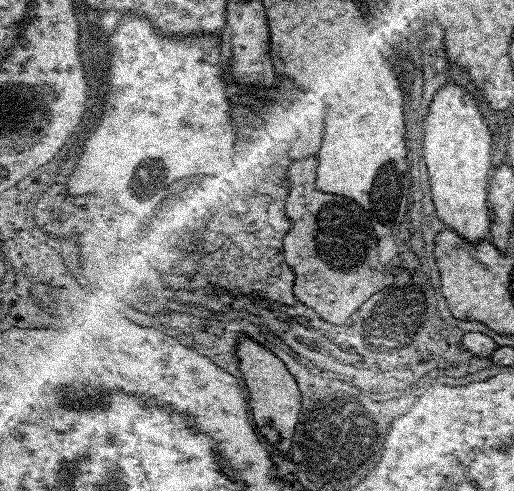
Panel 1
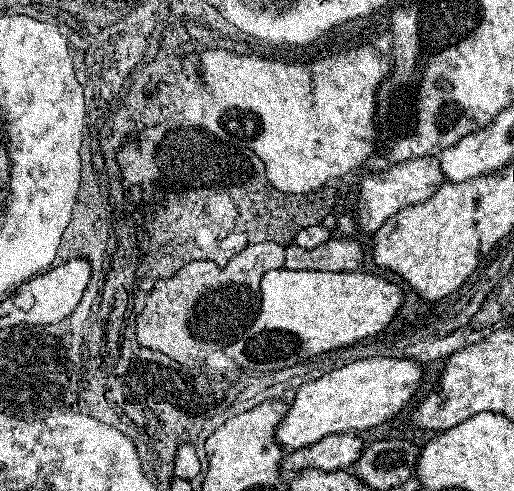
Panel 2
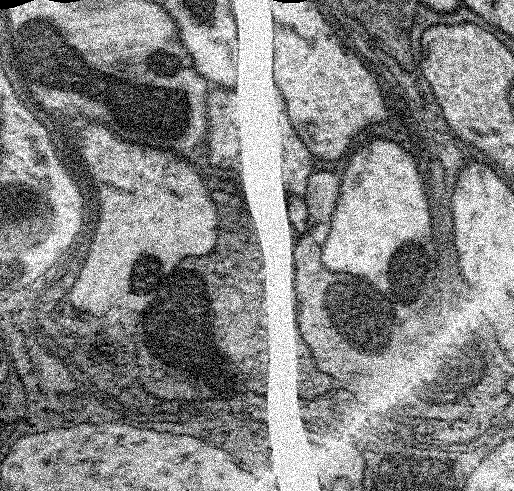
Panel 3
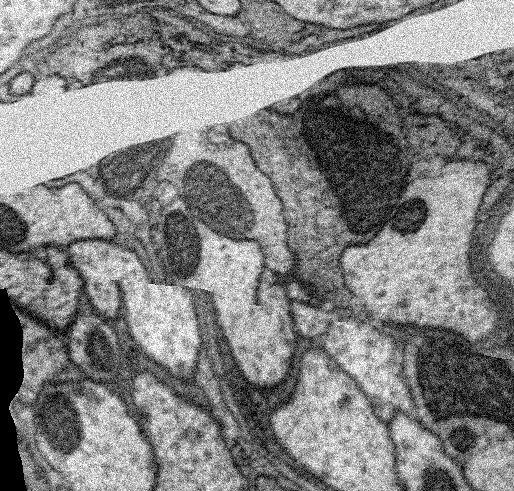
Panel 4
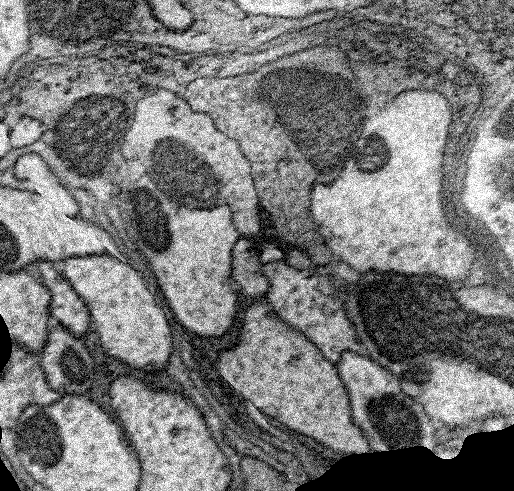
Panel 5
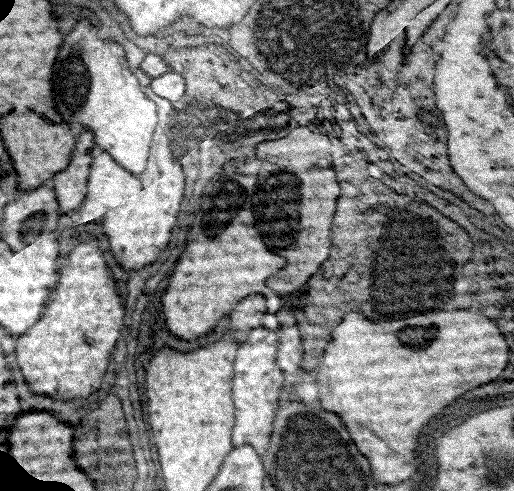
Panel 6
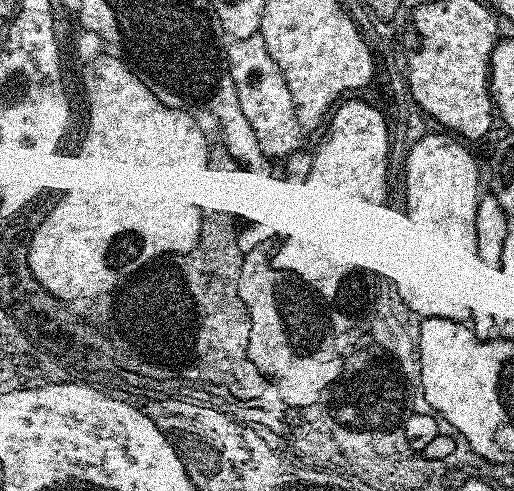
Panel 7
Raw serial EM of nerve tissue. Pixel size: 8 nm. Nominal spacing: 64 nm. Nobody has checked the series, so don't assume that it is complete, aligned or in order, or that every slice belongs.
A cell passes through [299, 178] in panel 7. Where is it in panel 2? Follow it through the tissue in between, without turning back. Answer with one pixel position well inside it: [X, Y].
[346, 255]

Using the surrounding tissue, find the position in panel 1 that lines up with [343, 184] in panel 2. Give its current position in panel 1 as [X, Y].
[234, 105]

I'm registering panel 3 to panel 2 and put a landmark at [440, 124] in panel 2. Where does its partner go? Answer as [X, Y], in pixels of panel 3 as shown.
[167, 73]

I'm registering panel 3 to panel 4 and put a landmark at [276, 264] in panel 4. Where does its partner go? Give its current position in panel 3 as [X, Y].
[312, 248]

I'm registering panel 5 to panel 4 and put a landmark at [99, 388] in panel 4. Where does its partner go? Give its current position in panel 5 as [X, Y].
[81, 405]

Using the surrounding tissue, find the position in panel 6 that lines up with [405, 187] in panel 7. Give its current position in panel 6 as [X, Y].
[173, 223]

